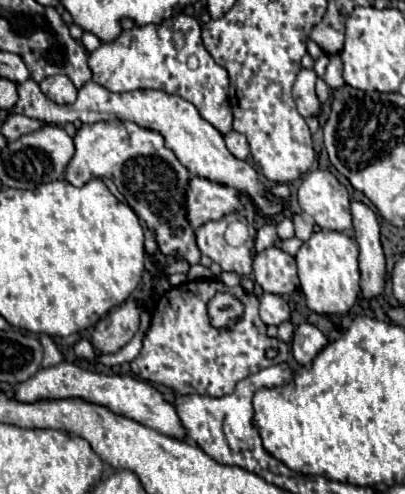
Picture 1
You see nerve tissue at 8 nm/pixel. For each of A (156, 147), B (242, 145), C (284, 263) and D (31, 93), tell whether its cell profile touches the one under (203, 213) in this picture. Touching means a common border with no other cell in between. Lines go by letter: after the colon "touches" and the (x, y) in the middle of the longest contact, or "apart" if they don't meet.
A: touches (184, 206)
B: apart
C: apart
D: touches (217, 183)

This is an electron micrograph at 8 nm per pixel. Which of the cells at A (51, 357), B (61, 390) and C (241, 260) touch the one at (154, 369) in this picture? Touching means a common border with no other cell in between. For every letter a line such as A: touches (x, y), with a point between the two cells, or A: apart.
A: apart
B: touches (141, 379)
C: touches (245, 289)

